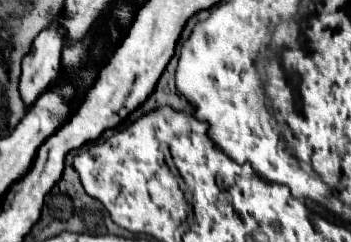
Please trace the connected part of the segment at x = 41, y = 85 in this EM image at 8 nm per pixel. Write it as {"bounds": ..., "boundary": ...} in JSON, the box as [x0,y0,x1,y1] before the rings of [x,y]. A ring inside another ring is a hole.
{"bounds":[19,22,63,108],"boundary":[[[53,22],[35,38],[31,52],[23,58],[19,90],[27,108],[57,82],[61,70],[61,50],[63,30],[57,22]]]}

